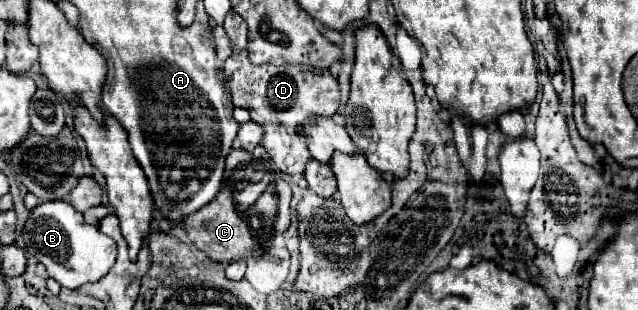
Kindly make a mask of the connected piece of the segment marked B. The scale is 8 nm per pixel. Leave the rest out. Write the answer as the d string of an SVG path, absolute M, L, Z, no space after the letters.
M64 199L42 201L30 211L30 217L22 231L26 251L36 257L52 279L56 279L66 289L78 289L86 283L100 281L114 265L116 243L98 231L98 227L88 225L80 211L76 211Z

